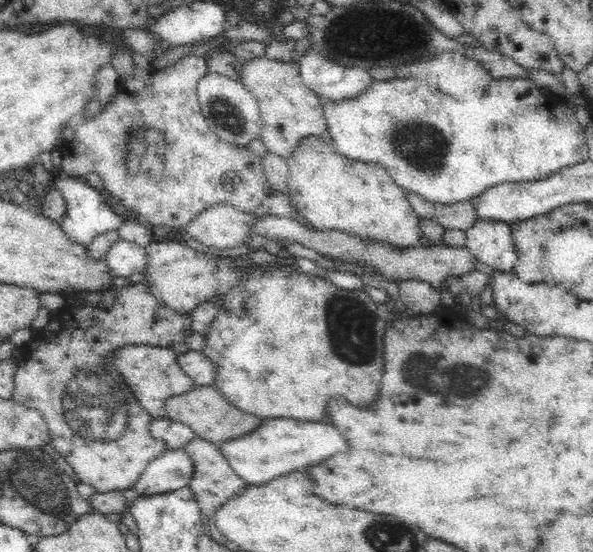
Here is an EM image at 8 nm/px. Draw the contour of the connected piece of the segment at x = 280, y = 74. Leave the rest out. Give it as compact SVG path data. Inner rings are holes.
M265 56L253 58L242 63L239 80L259 104L262 123L259 136L268 151L287 159L303 138L330 139L327 119L323 117L324 99L303 82L296 62L283 63Z

